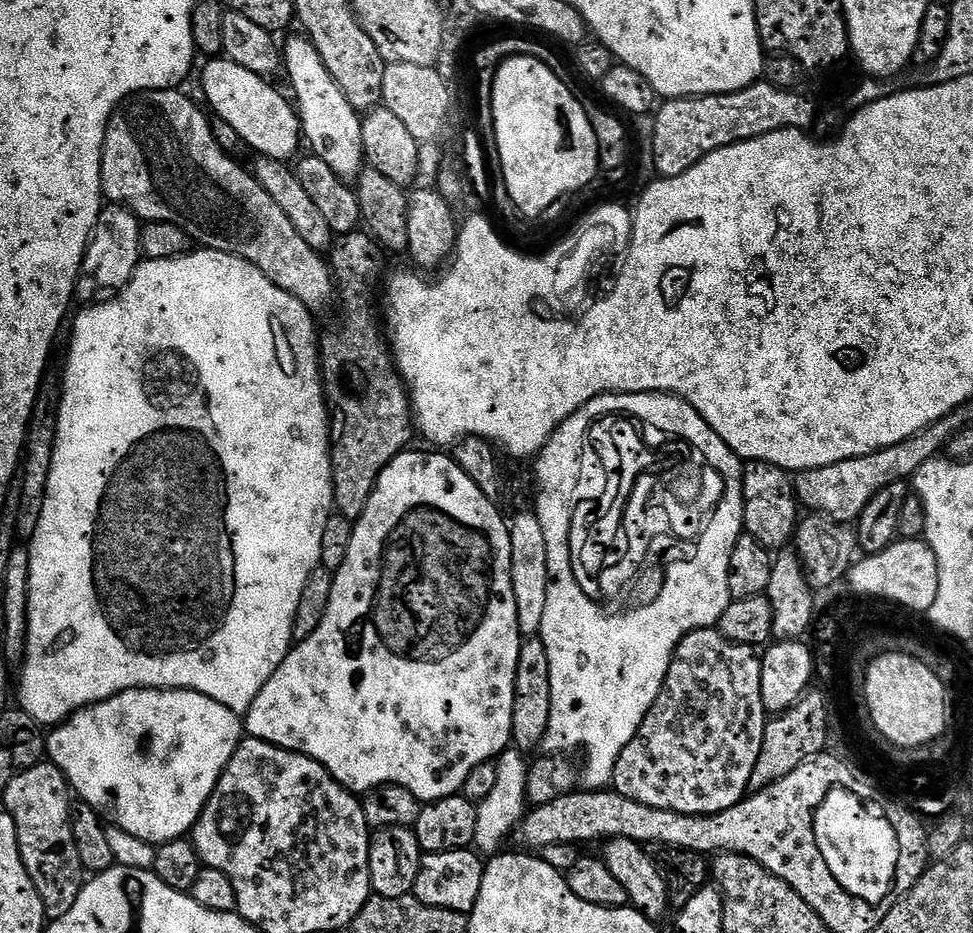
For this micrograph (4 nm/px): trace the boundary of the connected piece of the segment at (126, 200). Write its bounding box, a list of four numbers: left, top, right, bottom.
[100,90,278,256]

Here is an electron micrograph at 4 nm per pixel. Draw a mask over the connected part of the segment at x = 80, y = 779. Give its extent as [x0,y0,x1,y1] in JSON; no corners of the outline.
[46,704,246,846]

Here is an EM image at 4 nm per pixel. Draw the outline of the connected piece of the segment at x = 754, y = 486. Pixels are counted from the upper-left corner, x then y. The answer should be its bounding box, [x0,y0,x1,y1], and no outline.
[744,460,798,550]

